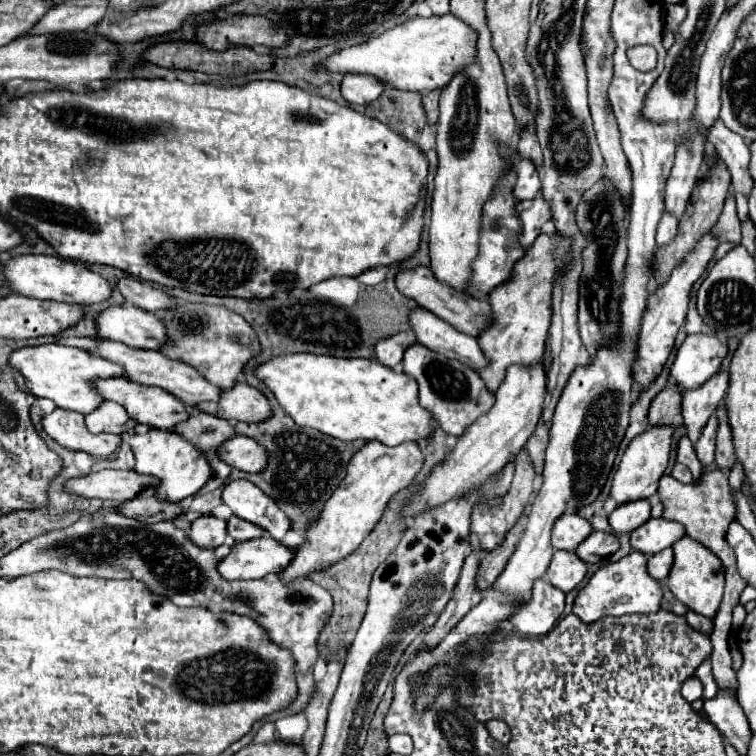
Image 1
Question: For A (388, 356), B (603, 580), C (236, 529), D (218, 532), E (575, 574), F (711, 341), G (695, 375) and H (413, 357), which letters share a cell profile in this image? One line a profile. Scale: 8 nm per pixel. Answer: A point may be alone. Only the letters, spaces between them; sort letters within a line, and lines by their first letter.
A
B
C
D
E
F G
H

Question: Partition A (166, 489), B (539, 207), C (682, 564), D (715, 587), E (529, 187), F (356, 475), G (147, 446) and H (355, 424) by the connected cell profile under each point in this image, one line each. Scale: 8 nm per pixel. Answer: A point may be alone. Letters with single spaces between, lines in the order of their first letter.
A G
B
C D
E
F
H

